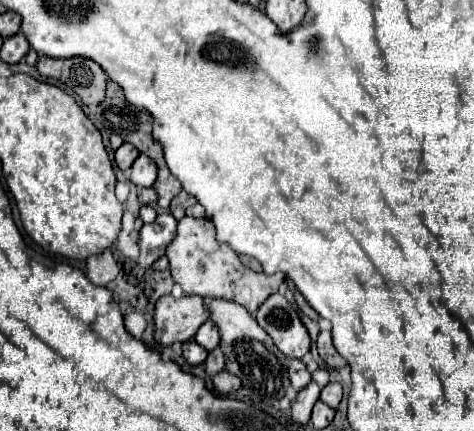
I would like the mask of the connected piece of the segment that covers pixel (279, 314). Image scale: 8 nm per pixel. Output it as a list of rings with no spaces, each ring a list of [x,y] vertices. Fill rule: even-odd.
[[[272,294],[258,308],[256,320],[272,336],[278,350],[286,356],[302,358],[310,350],[308,330],[284,296]]]

